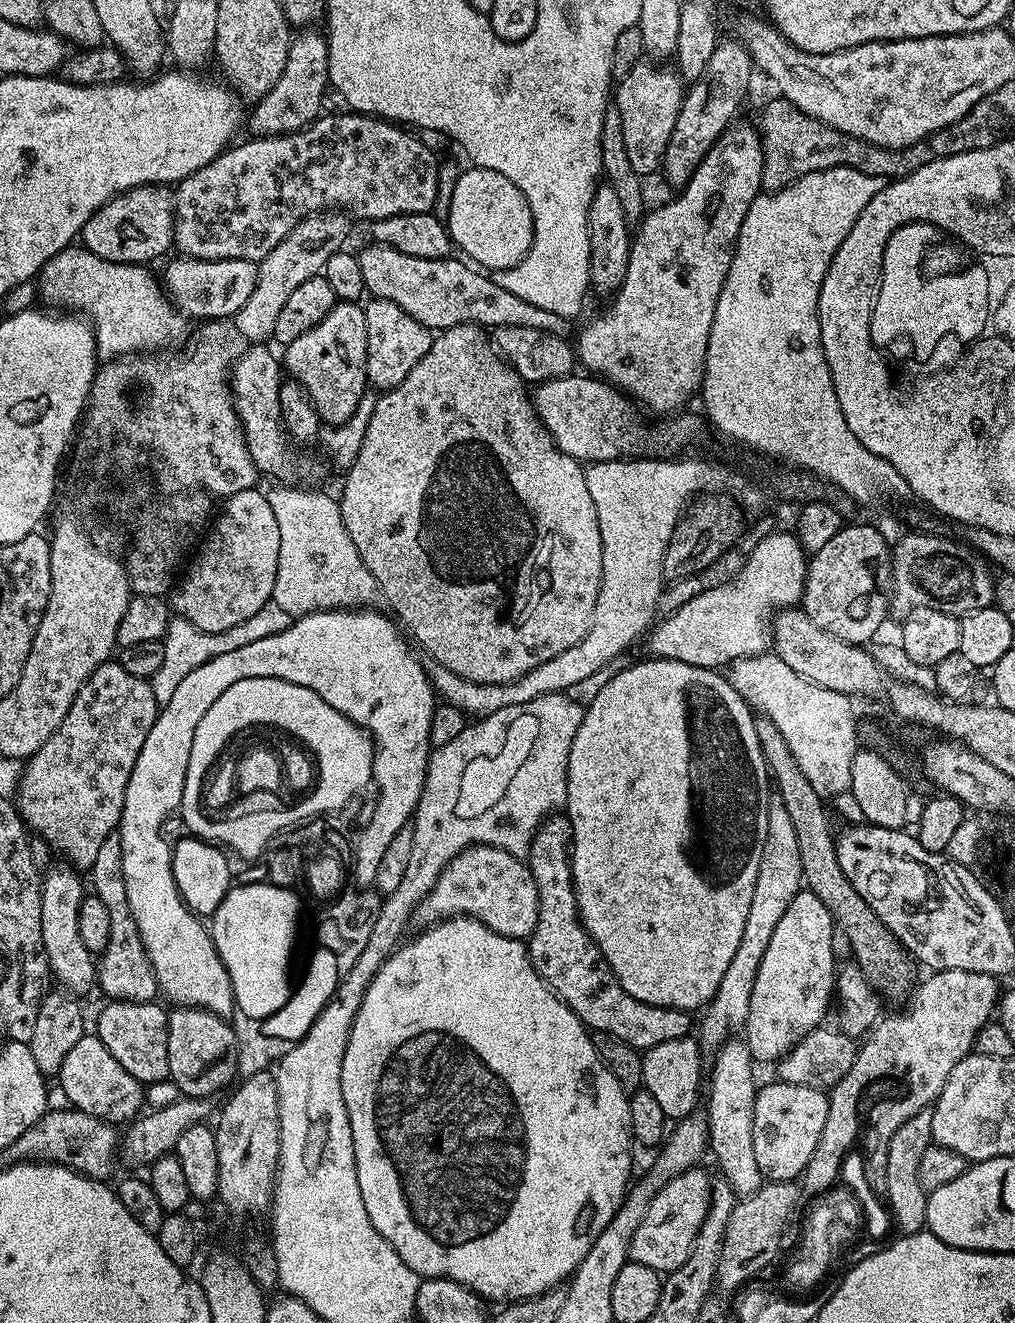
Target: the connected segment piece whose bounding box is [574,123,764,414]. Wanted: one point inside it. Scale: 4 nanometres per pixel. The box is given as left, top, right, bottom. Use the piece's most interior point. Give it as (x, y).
(652, 343)

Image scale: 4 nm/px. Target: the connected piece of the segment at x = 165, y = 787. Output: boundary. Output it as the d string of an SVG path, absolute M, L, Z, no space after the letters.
M317 610L311 612L308 616L293 619L290 627L282 630L282 634L273 634L270 638L261 638L259 642L250 642L246 646L241 646L238 650L229 650L227 654L218 654L218 658L210 658L210 662L202 662L202 666L198 666L198 670L190 670L190 674L186 674L186 678L174 690L174 695L170 697L170 702L163 704L157 711L154 726L150 726L150 734L146 734L146 743L142 745L142 751L138 754L138 762L134 762L134 770L130 774L130 782L126 782L126 802L122 806L118 831L120 841L122 842L122 874L124 875L123 886L126 890L126 902L130 906L132 923L138 926L138 934L142 934L142 942L146 946L146 954L150 958L152 969L156 975L157 989L162 993L162 996L165 996L165 998L163 997L165 1001L173 1000L172 1004L176 1006L202 1008L223 1018L230 1017L229 1015L233 1015L234 1012L230 974L214 946L211 931L205 925L204 928L200 925L200 922L202 922L201 917L193 912L184 903L183 897L180 896L179 888L175 884L174 874L172 873L172 848L169 842L167 844L160 837L160 827L163 826L164 819L171 812L175 813L182 802L182 794L186 786L186 774L190 766L190 746L194 746L194 730L198 730L198 722L202 722L202 717L206 715L206 710L210 710L210 706L214 706L214 702L218 702L218 698L222 698L222 694L226 694L226 690L230 690L230 686L234 686L234 682L242 682L242 678L250 678L251 676L269 676L270 678L278 678L298 686L306 686L306 690L314 690L314 694L318 694L318 698L322 698L322 702L326 702L329 706L334 706L334 710L338 710L338 714L350 718L358 727L364 729L371 736L374 745L372 754L372 784L374 789L376 788L374 803L380 808L384 808L384 806L388 806L388 808L390 806L394 806L394 808L398 808L398 806L400 808L416 808L418 806L420 795L424 789L424 779L426 778L430 755L430 718L436 709L438 697L433 689L432 681L428 679L427 667L423 663L420 665L419 658L408 649L409 641L406 639L405 633L398 627L397 621L391 615L388 615L389 617L383 616L380 612L372 611L376 610Z

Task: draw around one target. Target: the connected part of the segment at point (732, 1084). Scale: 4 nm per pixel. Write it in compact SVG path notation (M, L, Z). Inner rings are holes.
M729 1038L716 1049L714 1053L716 1061L712 1064L712 1081L706 1084L706 1104L708 1100L708 1112L706 1119L708 1122L708 1148L710 1156L716 1159L716 1164L720 1167L719 1175L728 1181L737 1197L743 1198L752 1196L760 1189L762 1177L758 1158L754 1158L754 1106L756 1105L757 1081L752 1081L752 1067L754 1061L747 1044L740 1038Z

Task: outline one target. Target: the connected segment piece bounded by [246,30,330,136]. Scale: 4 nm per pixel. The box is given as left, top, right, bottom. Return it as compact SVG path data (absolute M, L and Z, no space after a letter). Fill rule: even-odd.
M300 30L293 35L292 45L286 58L286 66L282 70L282 78L274 82L267 94L261 100L255 101L253 110L247 117L247 127L253 128L256 136L278 136L285 132L297 132L299 128L304 128L312 123L317 116L321 115L320 103L324 100L324 91L329 91L328 82L328 42L323 31L320 30Z

